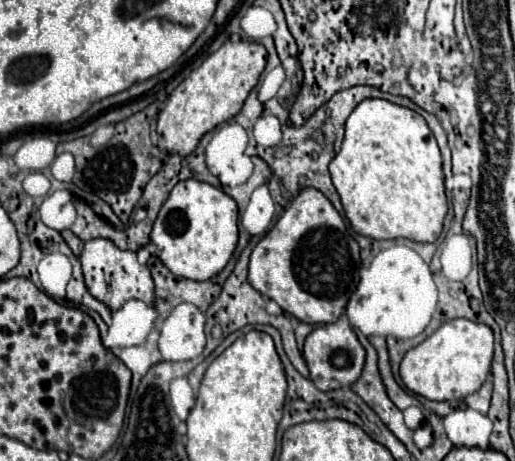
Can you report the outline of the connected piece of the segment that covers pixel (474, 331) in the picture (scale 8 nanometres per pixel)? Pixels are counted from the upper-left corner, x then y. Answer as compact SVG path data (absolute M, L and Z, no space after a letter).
M456 318L442 324L422 344L410 348L400 362L400 378L404 386L428 400L464 400L476 392L490 372L494 354L494 336L486 324L476 324L466 318Z

